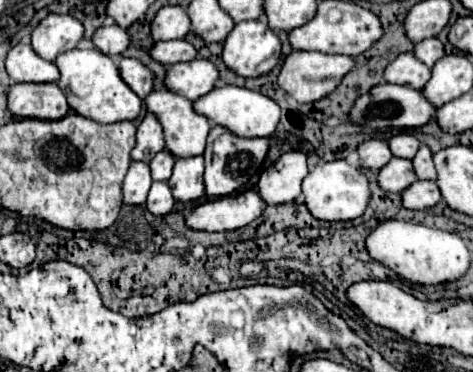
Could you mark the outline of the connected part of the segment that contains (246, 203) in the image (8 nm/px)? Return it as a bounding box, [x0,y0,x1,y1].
[185,190,263,232]

